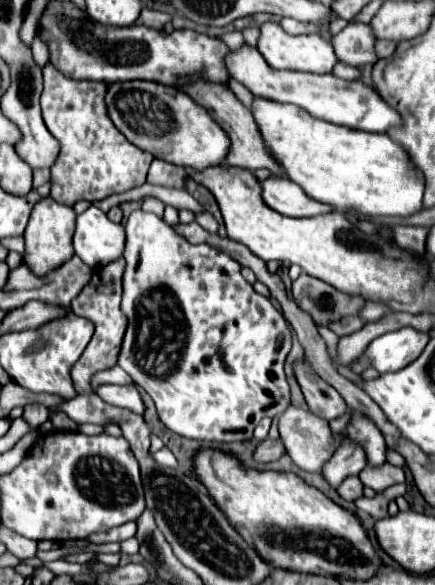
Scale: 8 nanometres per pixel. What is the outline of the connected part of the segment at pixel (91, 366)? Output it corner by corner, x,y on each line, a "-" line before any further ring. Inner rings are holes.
120,258
120,260
108,264
108,266
100,268
100,270
94,270
90,282
80,290
78,298
74,298
74,302
72,302
72,312
82,316
82,318
92,320
94,326
96,326
90,344
86,346
84,354
80,356
80,360
72,366
72,380
74,380
74,386
76,386
78,394
90,392
92,374
116,366
116,358
118,358
118,352
120,352
122,336
124,336
124,330
126,330
126,324
128,324
128,318
120,310
124,268
126,268
126,260

